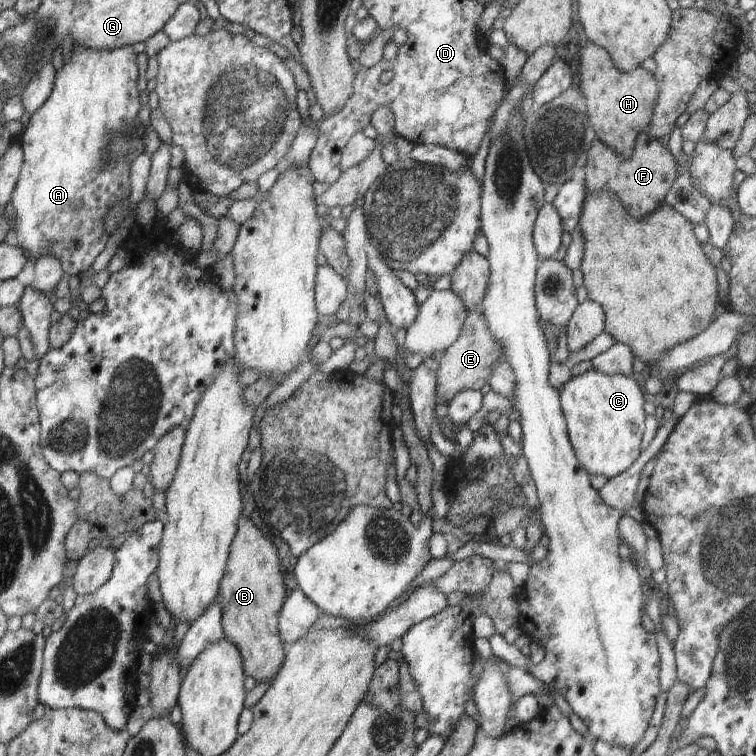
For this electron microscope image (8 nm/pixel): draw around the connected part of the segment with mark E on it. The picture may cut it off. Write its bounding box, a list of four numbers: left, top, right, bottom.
[436,310,506,403]

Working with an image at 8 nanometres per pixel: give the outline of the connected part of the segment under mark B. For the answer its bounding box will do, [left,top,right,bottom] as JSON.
[219,515,287,684]

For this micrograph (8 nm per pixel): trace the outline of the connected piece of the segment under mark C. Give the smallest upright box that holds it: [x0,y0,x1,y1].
[559,369,647,480]

